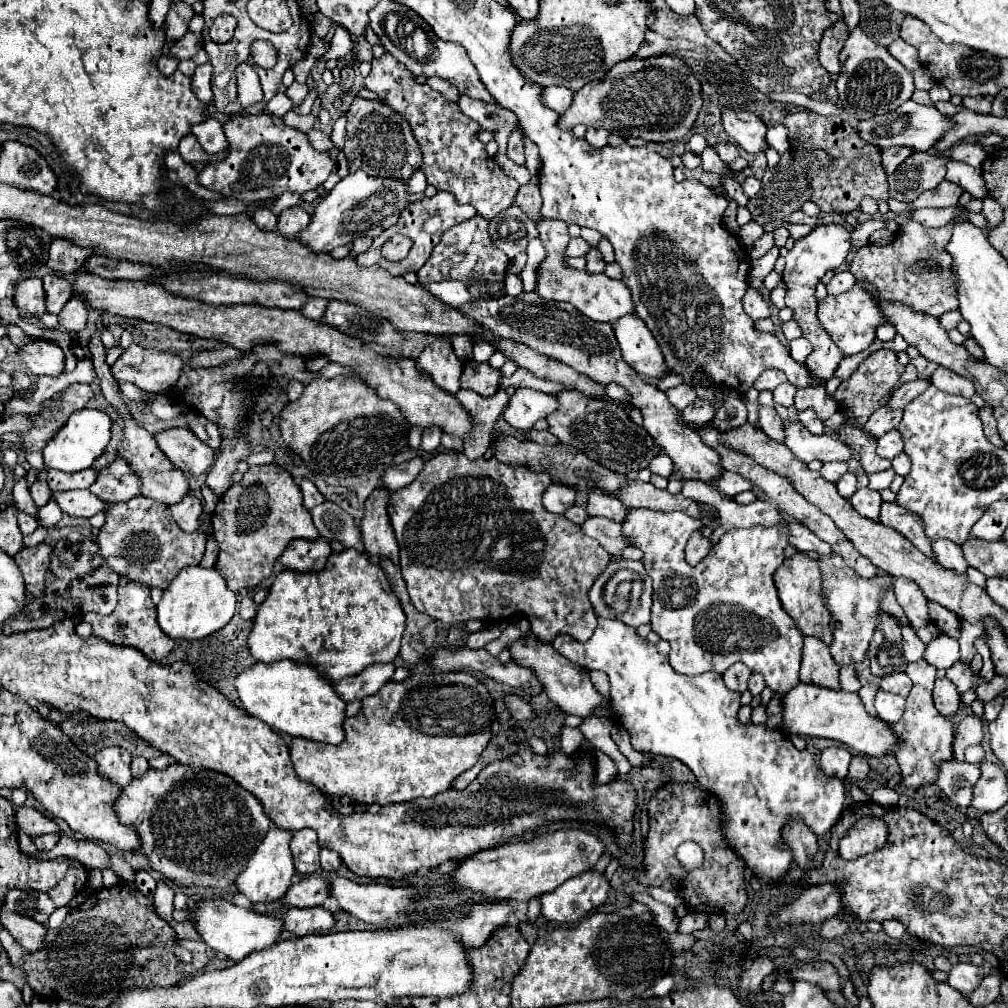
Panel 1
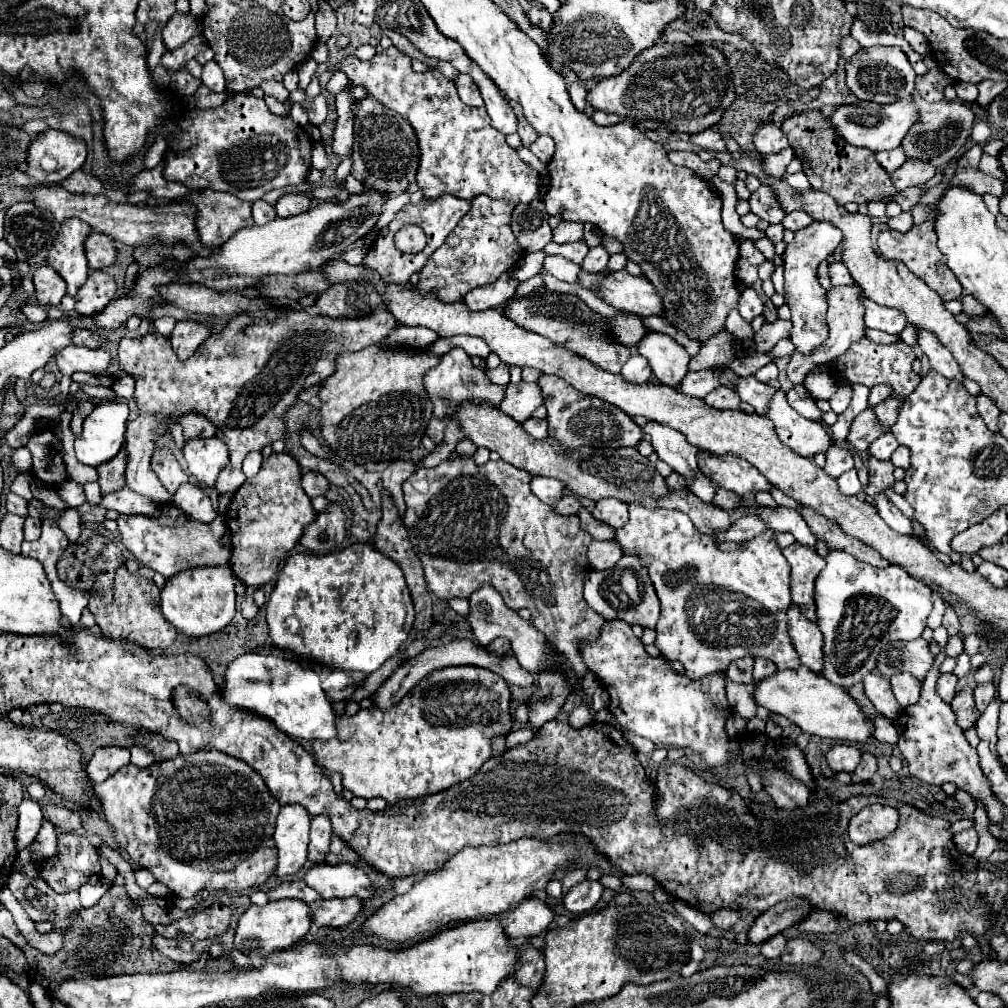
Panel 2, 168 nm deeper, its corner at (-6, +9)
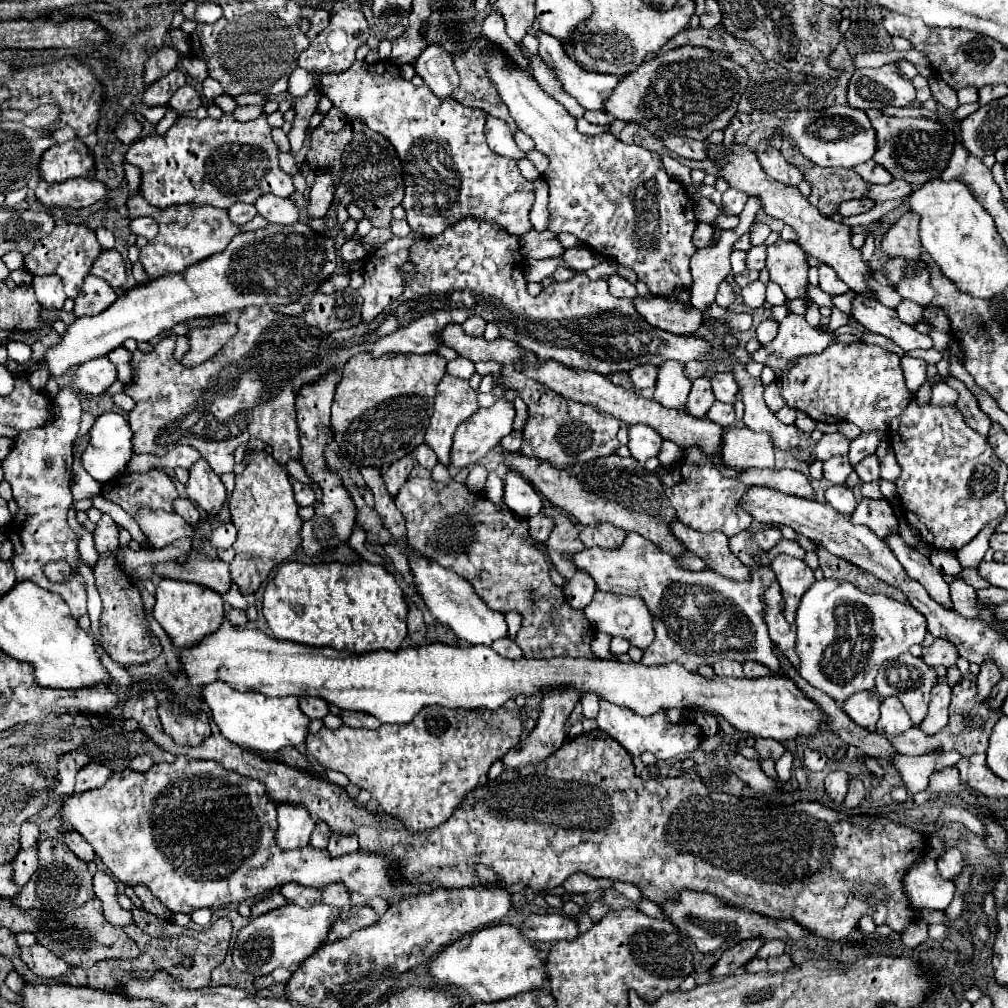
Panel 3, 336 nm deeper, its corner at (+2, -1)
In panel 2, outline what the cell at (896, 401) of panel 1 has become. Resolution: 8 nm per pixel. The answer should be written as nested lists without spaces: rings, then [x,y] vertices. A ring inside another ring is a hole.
[[[888,397],[888,399],[884,399],[878,407],[874,407],[874,413],[878,415],[880,423],[882,423],[886,429],[890,429],[890,427],[894,425],[900,405],[902,405],[902,399],[890,399],[890,397]]]

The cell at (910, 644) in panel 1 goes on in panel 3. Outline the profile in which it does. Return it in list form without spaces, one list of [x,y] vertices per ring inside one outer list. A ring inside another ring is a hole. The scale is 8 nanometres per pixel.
[[[816,581],[802,597],[796,611],[796,653],[800,657],[798,673],[816,689],[828,693],[834,701],[844,701],[858,691],[874,691],[874,679],[880,665],[906,653],[912,645],[922,643],[926,635],[926,617],[912,605],[904,605],[886,595],[868,595],[846,581]]]

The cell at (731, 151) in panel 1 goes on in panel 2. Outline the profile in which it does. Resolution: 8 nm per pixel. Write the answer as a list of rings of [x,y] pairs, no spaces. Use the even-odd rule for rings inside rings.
[[[706,129],[706,131],[692,135],[692,143],[700,145],[702,149],[708,149],[708,151],[726,151],[726,141],[716,129]]]

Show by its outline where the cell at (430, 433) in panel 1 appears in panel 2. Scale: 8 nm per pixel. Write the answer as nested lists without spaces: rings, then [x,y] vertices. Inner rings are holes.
[[[432,419],[430,421],[430,427],[426,429],[426,433],[430,435],[430,439],[434,441],[434,443],[440,443],[442,441],[442,435],[444,435],[444,429],[446,429],[446,421],[440,421],[440,419]]]

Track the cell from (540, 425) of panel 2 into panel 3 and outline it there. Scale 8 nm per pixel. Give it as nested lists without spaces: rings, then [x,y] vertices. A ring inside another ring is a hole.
[[[512,431],[510,435],[506,435],[502,441],[500,441],[500,449],[504,453],[512,453],[512,451],[518,451],[522,445],[522,435],[520,431]]]

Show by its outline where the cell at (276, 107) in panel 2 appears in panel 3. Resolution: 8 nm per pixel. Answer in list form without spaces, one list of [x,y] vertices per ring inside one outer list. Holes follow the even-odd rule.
[[[258,105],[256,107],[240,107],[240,111],[234,113],[234,119],[236,121],[252,121],[260,115],[262,115],[262,107],[258,107]]]

